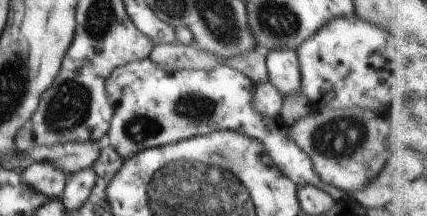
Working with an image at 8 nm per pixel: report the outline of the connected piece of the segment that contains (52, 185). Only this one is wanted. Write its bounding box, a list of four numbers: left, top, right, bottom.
[20,162,67,200]

